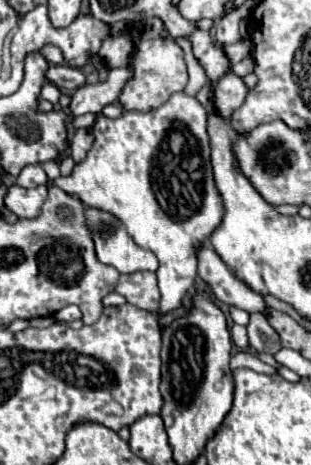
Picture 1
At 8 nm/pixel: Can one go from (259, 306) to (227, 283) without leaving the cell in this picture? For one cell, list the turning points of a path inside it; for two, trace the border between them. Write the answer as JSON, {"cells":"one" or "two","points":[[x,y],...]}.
{"cells":"one","points":[[243,295]]}

